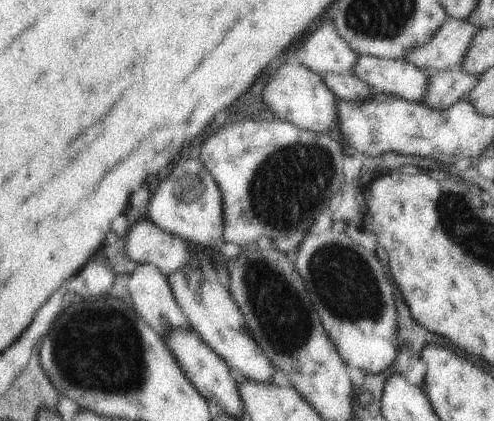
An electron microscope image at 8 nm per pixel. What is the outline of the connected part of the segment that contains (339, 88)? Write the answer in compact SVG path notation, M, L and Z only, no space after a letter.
M347 73L325 74L323 77L323 86L327 86L335 98L343 100L353 100L353 102L363 102L369 98L369 94L374 92L374 88L369 88L367 82L363 82L358 76Z

